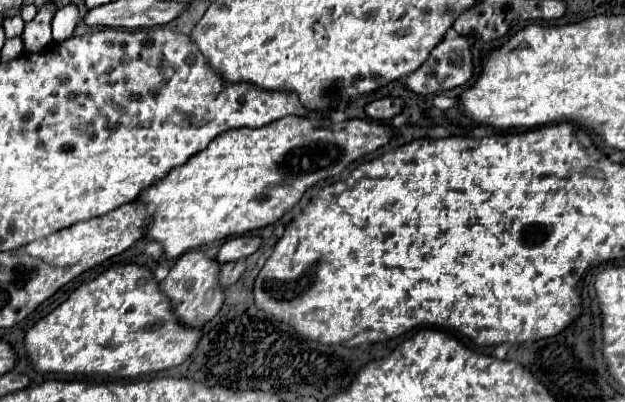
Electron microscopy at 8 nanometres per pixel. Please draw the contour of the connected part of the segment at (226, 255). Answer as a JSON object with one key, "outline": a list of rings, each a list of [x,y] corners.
{"outline":[[[236,236],[236,238],[230,238],[226,240],[220,250],[216,252],[214,260],[218,264],[226,264],[226,262],[232,262],[232,260],[240,260],[240,258],[246,258],[250,256],[252,252],[256,252],[256,248],[260,246],[260,238],[258,236]]]}

